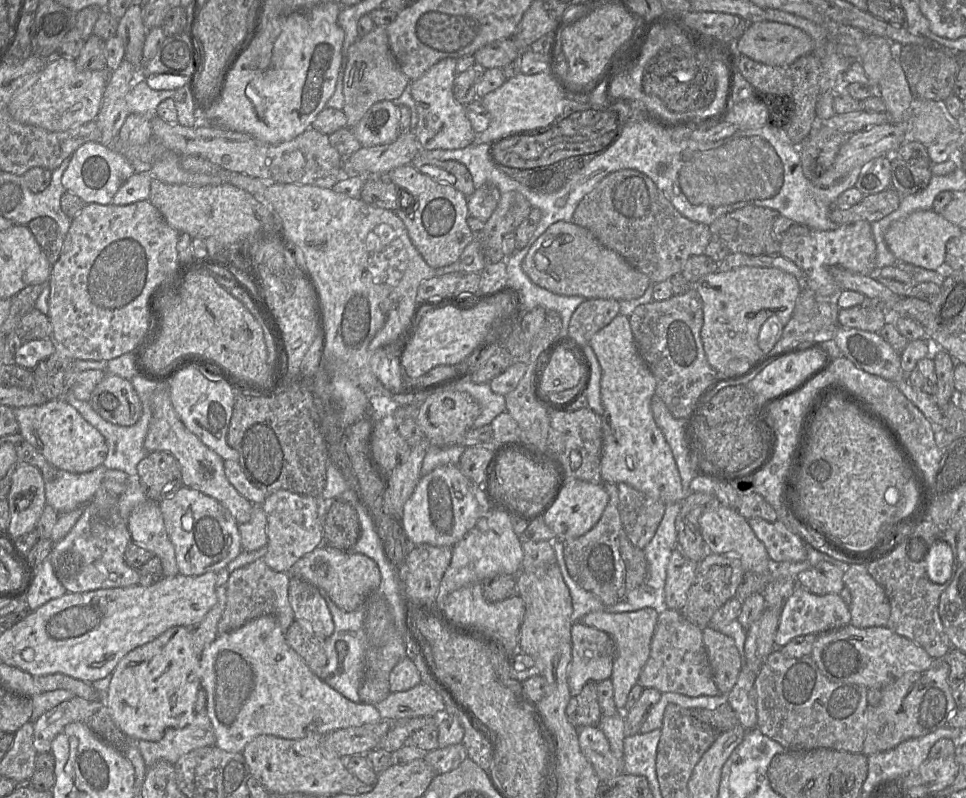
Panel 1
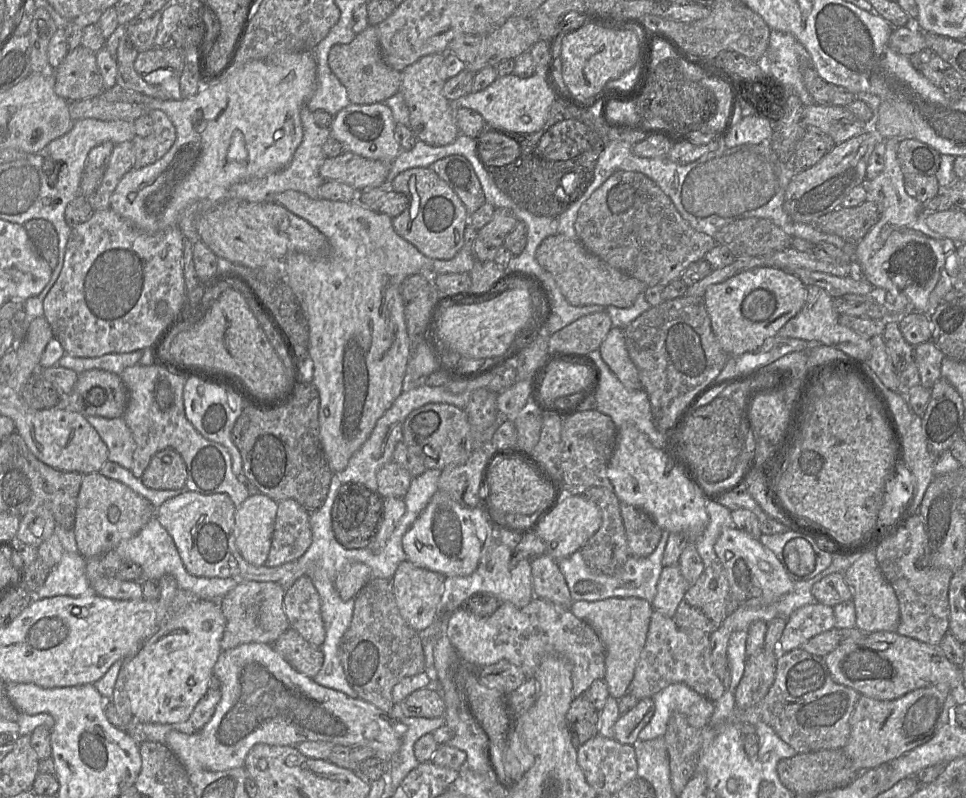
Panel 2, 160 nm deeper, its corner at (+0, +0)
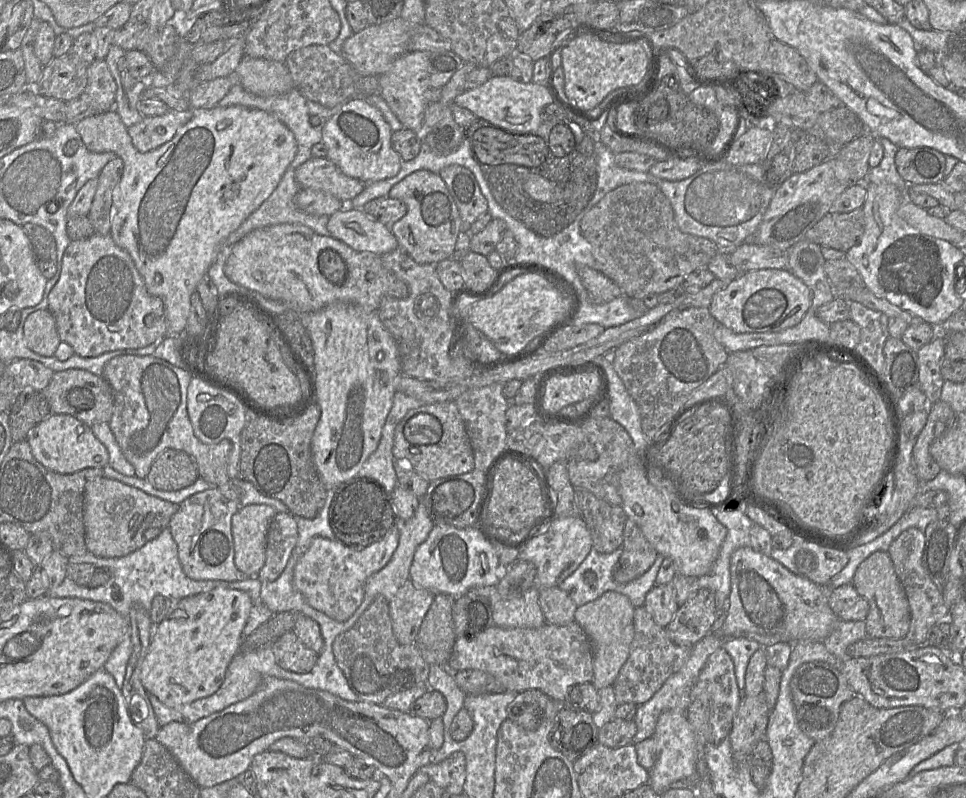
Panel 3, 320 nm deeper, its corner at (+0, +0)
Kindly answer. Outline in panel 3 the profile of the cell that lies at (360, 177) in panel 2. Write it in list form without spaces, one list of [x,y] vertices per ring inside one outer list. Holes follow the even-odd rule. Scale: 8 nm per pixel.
[[[311,157],[295,170],[295,180],[301,189],[321,190],[341,201],[351,201],[366,183],[349,177],[326,157]]]

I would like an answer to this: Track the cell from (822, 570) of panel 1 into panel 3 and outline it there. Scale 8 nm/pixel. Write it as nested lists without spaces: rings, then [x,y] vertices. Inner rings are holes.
[[[852,584],[828,591],[828,603],[834,614],[843,621],[865,621],[869,604]]]

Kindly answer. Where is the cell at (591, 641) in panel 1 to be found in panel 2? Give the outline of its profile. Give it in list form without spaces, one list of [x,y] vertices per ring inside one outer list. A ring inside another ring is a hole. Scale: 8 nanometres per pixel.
[[[534,597],[522,608],[511,602],[500,602],[497,610],[489,617],[477,617],[464,607],[454,611],[446,621],[446,636],[456,651],[455,656],[469,669],[482,669],[483,666],[507,660],[519,667],[528,678],[534,678],[543,658],[554,656],[568,659],[572,665],[571,680],[573,699],[581,696],[597,679],[605,675],[606,650],[603,642],[586,622],[570,611],[551,601]]]

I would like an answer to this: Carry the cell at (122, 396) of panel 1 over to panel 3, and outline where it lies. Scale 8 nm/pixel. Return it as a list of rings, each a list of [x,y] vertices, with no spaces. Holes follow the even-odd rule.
[[[67,369],[54,372],[48,386],[42,390],[48,401],[50,412],[69,414],[92,427],[109,423],[114,410],[114,393],[103,376],[97,376],[83,369]]]

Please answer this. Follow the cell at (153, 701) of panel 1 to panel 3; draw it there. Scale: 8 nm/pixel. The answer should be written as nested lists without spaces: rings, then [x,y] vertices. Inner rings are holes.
[[[221,587],[176,600],[166,618],[154,627],[140,673],[140,680],[146,692],[156,696],[169,708],[190,704],[216,693],[225,679],[229,664],[241,651],[242,632],[254,603],[244,591]]]

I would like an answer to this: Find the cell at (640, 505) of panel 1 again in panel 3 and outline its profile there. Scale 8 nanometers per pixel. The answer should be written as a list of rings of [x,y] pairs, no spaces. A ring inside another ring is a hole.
[[[629,518],[623,530],[622,554],[613,568],[613,579],[627,584],[641,577],[654,563],[658,553],[639,527]]]

